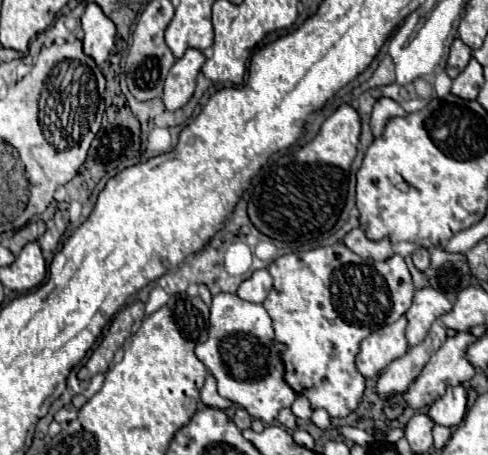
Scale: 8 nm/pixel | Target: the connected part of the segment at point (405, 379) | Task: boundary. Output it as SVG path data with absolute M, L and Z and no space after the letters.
M433 323L427 334L427 338L409 348L405 356L393 360L385 372L379 376L377 382L377 392L379 396L387 398L389 394L401 394L407 390L407 386L419 376L419 372L423 370L425 362L429 360L429 356L443 344L446 340L446 329L439 323Z

